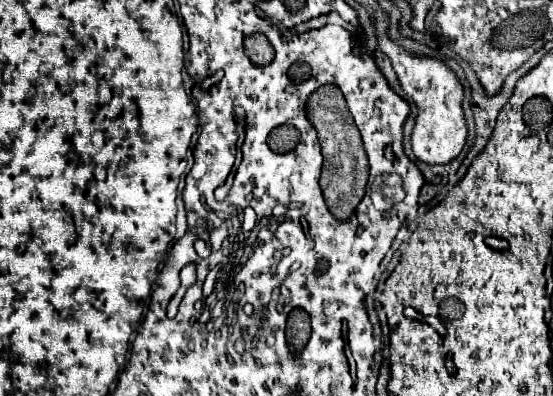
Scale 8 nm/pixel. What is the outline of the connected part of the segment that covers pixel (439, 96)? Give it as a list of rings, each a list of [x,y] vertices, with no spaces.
[[[379,32],[377,38],[379,38],[379,48],[389,56],[393,70],[399,76],[401,88],[407,92],[409,98],[413,98],[413,102],[419,108],[417,124],[411,136],[415,156],[427,164],[449,164],[453,158],[457,158],[457,154],[463,150],[467,140],[467,124],[461,106],[463,86],[459,78],[441,60],[407,52],[389,36],[385,36],[385,32]]]

